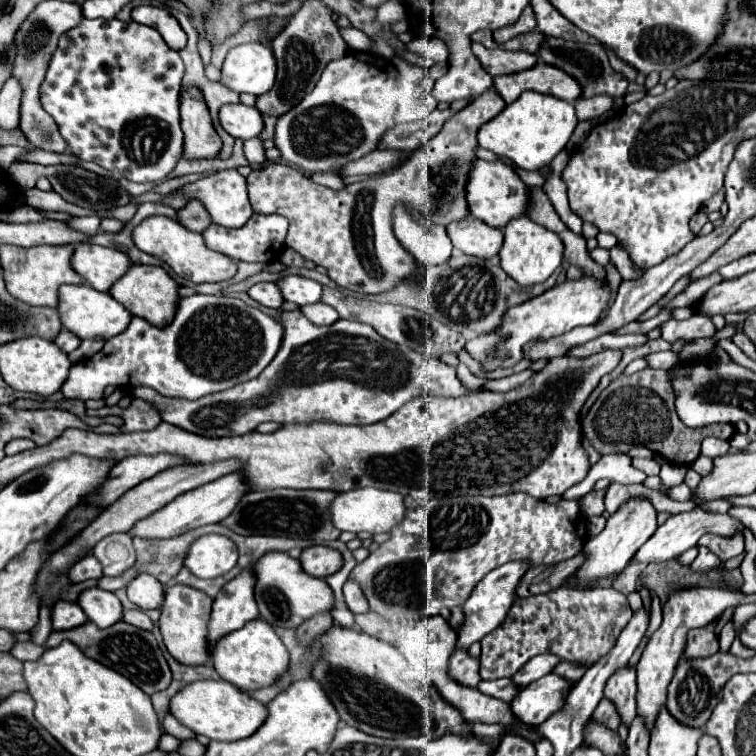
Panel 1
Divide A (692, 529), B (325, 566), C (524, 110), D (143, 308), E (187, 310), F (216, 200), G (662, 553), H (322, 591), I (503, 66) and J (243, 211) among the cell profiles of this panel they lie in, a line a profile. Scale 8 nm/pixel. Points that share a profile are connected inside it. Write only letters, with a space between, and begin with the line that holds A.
A G
B
C
D
E
F J
H
I

